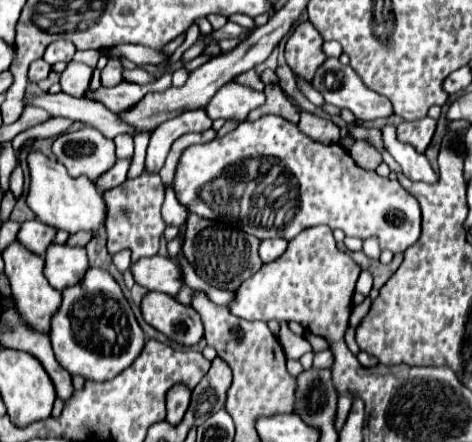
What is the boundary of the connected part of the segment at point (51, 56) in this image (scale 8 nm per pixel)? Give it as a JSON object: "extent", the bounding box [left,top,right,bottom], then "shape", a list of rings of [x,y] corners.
{"extent":[43,39,77,65],"shape":[[[59,39],[59,41],[53,41],[53,43],[45,49],[43,59],[45,59],[49,65],[55,65],[55,63],[59,63],[59,61],[69,63],[75,51],[77,51],[77,49],[75,49],[75,45],[73,45],[71,41]]]}

